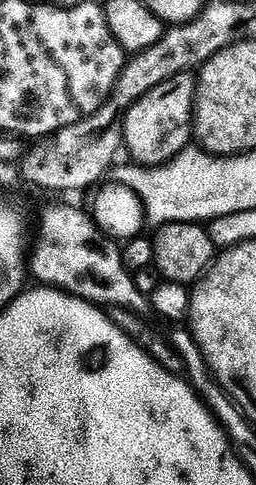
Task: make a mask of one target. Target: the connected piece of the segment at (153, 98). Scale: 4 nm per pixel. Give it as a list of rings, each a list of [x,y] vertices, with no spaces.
[[[191,72],[178,73],[166,79],[164,83],[158,83],[154,91],[146,91],[134,107],[124,117],[124,149],[132,152],[131,160],[138,165],[164,165],[170,159],[174,159],[183,149],[189,148],[194,137],[193,121],[196,111],[196,87],[198,81]]]

